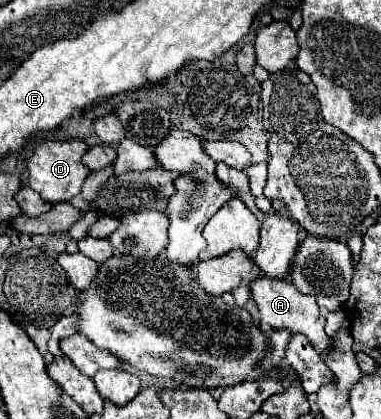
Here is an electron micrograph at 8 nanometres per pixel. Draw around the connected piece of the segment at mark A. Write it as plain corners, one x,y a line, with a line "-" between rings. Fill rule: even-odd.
270,278
254,280
252,286
250,286
250,292
252,292
252,300
258,304
262,324
268,324
274,330
284,328
292,336
294,334
304,334
320,354
328,352
328,348
332,346
332,338
324,332
326,316
320,312
318,304
316,304
316,298
300,294
288,280
270,280

